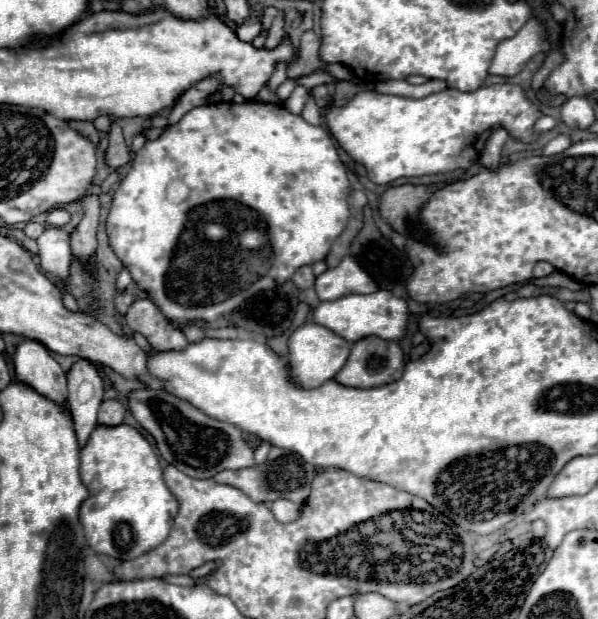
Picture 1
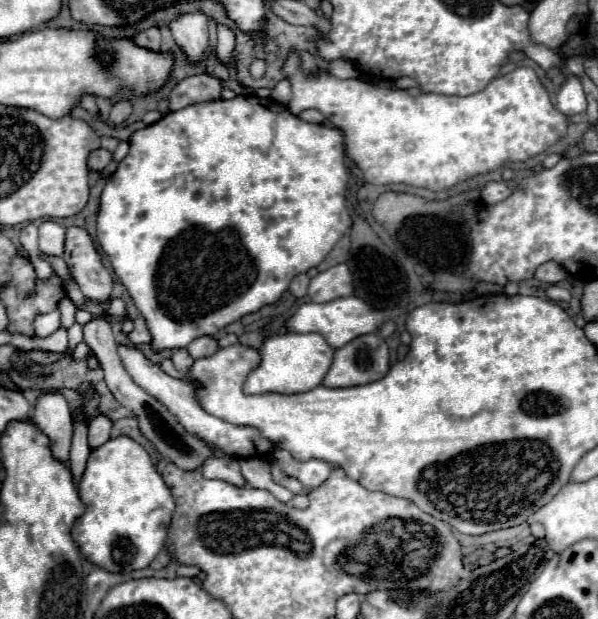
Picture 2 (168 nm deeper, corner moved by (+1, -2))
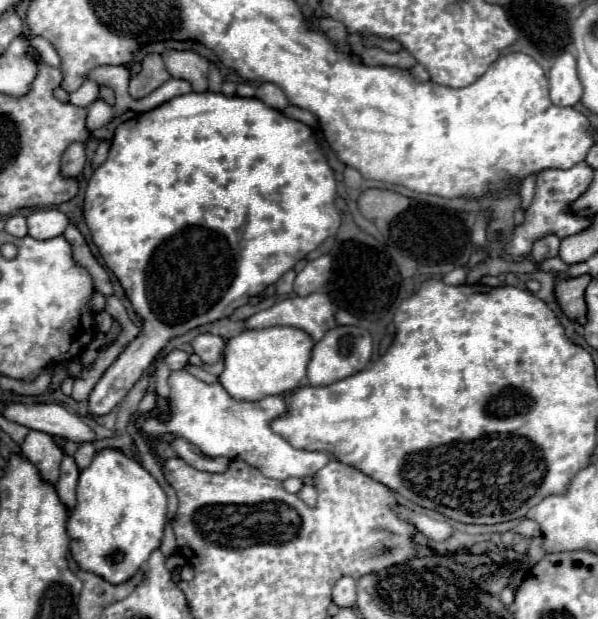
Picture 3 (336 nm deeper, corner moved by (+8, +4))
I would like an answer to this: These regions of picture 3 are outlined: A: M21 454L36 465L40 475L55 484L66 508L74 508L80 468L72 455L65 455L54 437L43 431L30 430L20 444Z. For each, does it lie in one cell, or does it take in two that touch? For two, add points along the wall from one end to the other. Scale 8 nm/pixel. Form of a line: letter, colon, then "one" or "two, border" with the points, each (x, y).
A: two, border (64, 454), (60, 461), (58, 477), (55, 483)

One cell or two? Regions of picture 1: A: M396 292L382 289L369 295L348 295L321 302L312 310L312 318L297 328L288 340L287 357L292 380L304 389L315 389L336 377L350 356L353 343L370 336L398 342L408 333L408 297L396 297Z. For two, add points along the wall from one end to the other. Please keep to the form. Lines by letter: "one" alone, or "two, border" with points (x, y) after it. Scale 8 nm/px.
A: two, border (311, 320), (327, 326), (352, 344)

